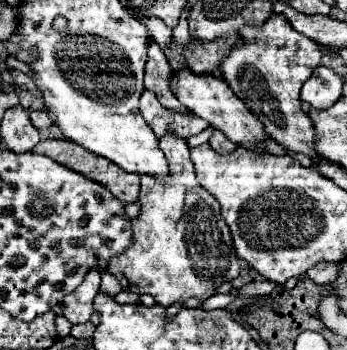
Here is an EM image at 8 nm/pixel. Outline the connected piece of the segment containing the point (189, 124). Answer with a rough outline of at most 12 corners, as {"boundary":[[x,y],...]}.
{"boundary":[[141,95],[141,115],[157,137],[181,139],[211,127],[201,117],[163,107]]}

